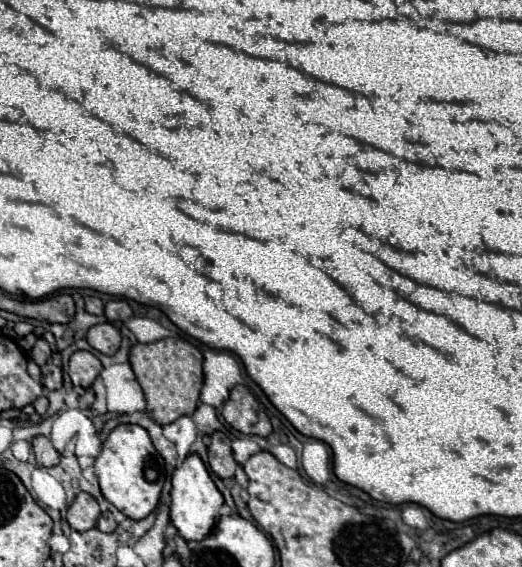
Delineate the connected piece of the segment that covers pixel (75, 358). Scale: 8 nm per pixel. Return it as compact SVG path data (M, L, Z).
M78 350L70 356L70 378L74 382L74 386L82 386L82 388L90 388L94 378L102 372L102 364L100 360L92 354L92 352L84 352Z

